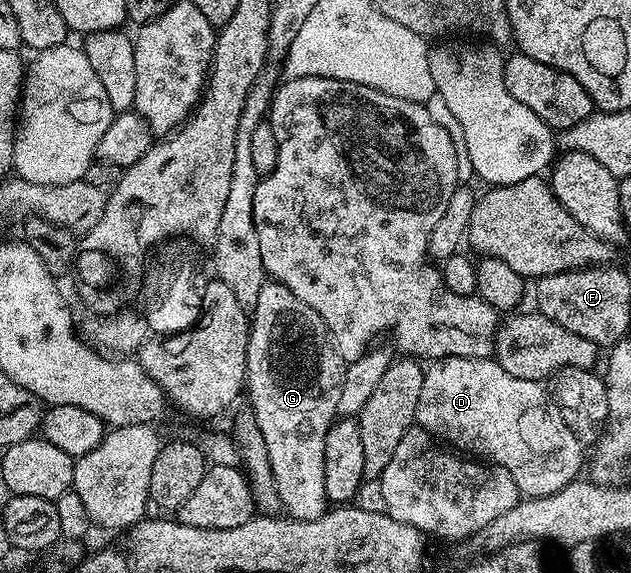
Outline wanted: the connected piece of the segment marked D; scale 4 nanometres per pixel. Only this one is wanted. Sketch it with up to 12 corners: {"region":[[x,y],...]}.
{"region":[[497,358],[424,370],[417,426],[539,499],[584,445]]}

